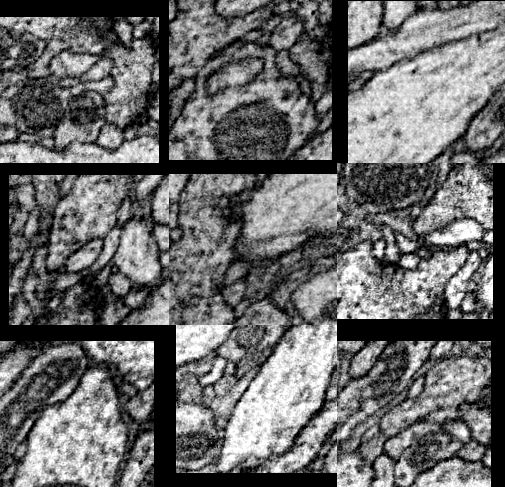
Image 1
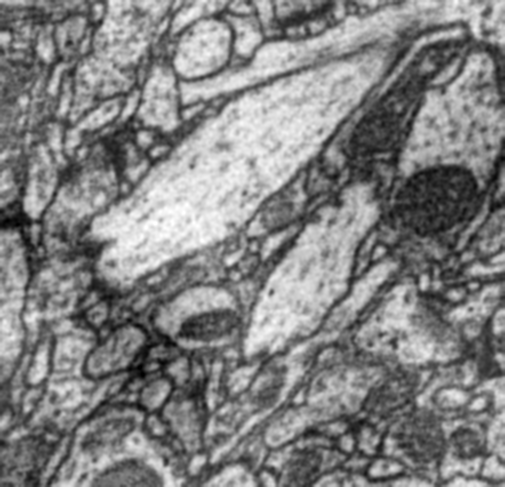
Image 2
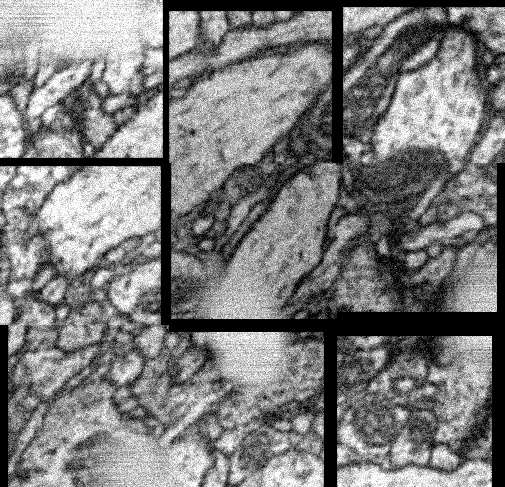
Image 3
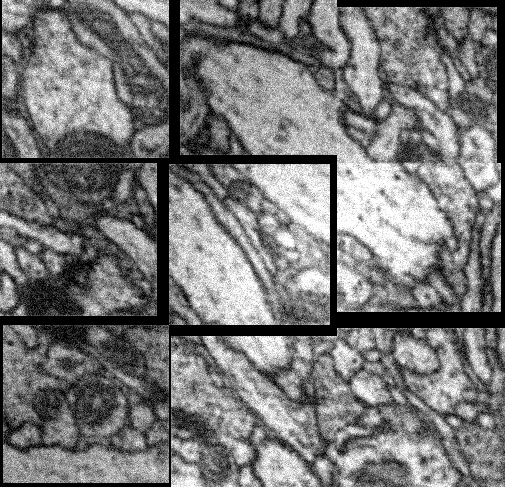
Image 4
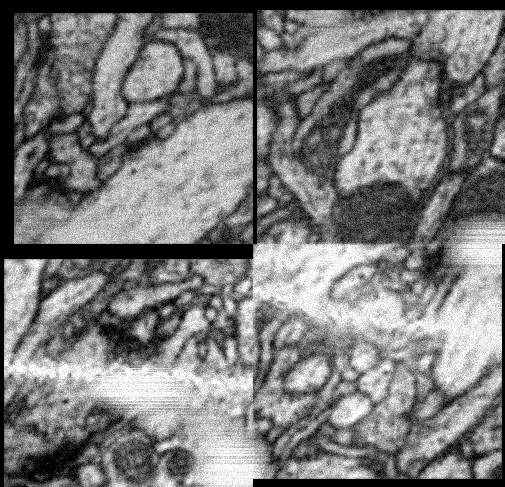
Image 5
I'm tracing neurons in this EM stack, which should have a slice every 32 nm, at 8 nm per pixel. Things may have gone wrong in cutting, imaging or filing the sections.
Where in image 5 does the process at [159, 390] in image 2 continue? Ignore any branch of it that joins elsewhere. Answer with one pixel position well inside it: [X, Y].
[352, 408]

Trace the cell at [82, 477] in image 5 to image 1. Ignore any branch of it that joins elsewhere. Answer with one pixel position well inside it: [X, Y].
[482, 426]

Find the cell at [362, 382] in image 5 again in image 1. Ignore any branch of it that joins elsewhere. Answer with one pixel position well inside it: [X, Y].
[309, 12]

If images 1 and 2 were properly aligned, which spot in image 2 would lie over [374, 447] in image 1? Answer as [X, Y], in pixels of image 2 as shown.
[255, 459]

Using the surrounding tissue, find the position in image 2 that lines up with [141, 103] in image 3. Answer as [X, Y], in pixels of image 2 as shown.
[177, 136]

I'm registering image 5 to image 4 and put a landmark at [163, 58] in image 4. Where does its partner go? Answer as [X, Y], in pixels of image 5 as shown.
[307, 106]

